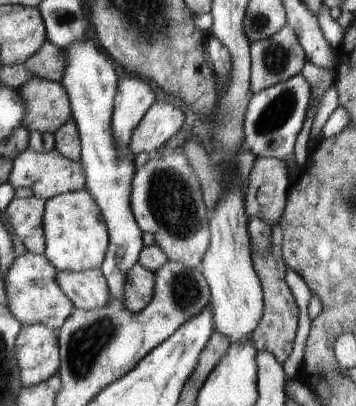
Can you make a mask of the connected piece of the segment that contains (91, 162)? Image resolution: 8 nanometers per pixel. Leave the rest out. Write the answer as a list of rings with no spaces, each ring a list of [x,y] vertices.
[[[91,40],[72,42],[66,52],[66,68],[59,84],[66,88],[66,94],[72,104],[72,119],[78,126],[81,142],[81,164],[85,169],[87,192],[94,198],[104,218],[109,246],[99,269],[106,280],[109,294],[118,302],[124,304],[126,276],[130,268],[138,264],[140,252],[143,250],[144,234],[134,221],[130,210],[130,194],[132,180],[136,174],[134,155],[129,148],[118,148],[118,142],[112,134],[113,101],[118,88],[118,74],[104,52],[100,52]]]

